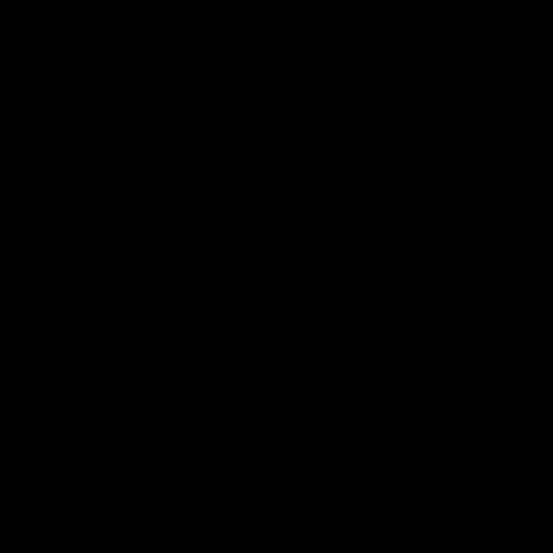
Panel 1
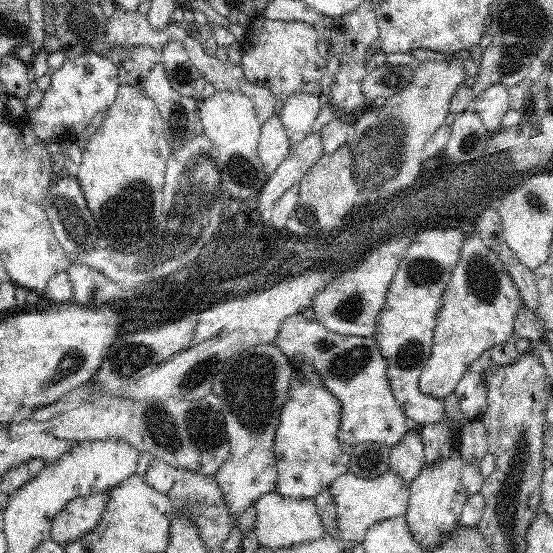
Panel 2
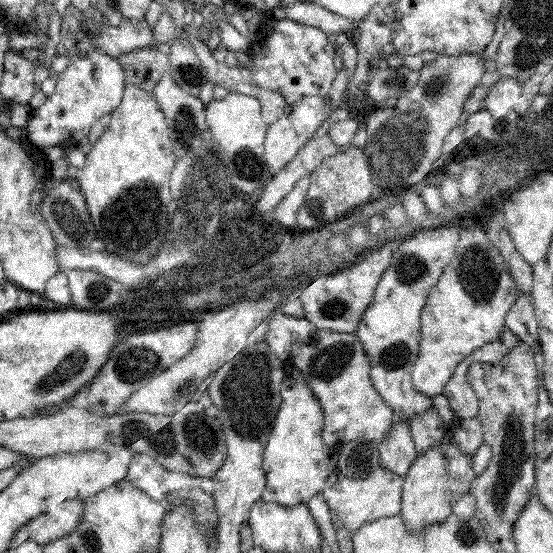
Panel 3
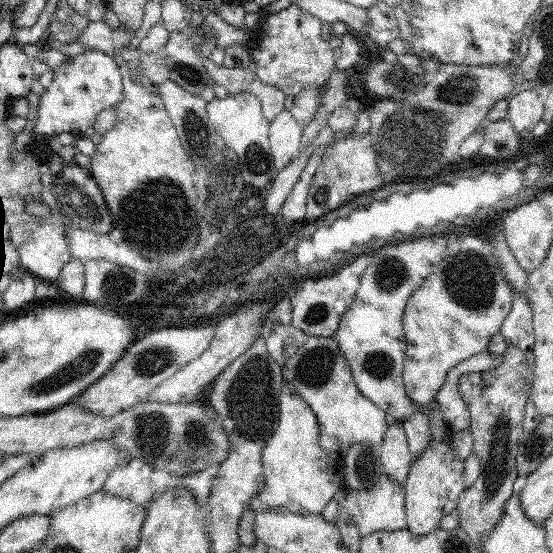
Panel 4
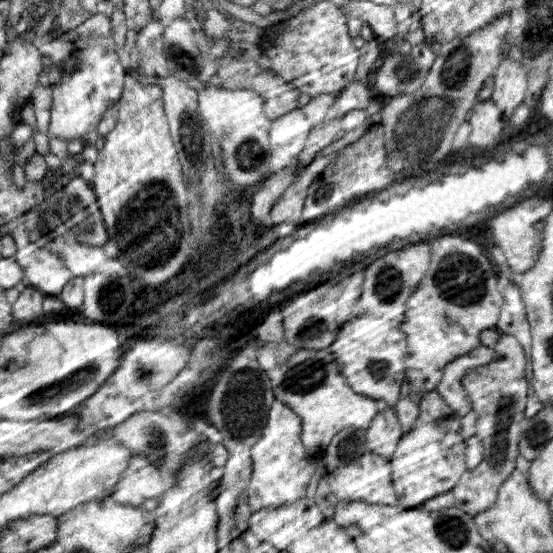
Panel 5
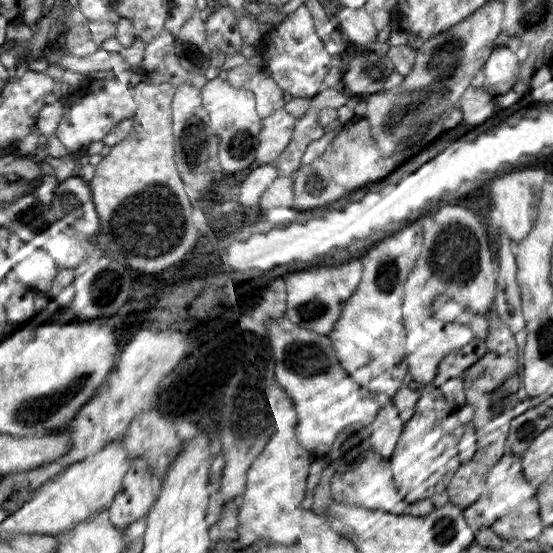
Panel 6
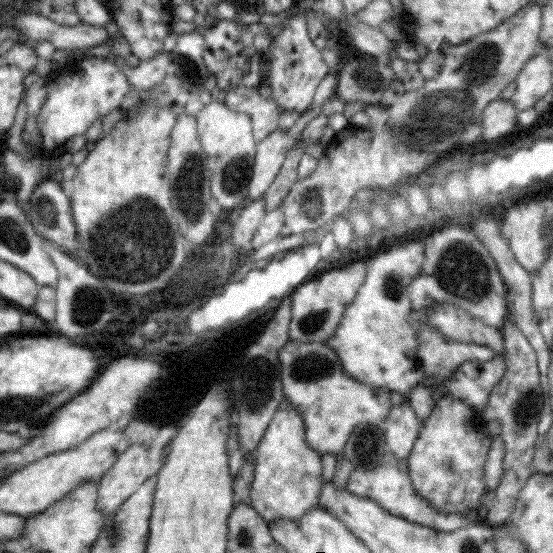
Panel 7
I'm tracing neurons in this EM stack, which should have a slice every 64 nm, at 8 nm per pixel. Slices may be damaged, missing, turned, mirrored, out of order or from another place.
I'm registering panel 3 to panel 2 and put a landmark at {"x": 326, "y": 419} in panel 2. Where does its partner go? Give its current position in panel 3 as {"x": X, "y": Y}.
{"x": 315, "y": 420}

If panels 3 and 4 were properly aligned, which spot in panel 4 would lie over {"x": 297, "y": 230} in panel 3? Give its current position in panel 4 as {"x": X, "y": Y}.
{"x": 306, "y": 220}

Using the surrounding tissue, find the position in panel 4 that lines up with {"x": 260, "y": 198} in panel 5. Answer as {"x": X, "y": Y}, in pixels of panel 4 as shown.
{"x": 268, "y": 200}

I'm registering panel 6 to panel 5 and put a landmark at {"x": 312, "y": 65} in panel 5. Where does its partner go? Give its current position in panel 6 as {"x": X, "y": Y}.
{"x": 293, "y": 66}

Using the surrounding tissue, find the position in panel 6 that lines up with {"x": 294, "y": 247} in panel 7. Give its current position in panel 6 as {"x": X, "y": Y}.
{"x": 299, "y": 221}

